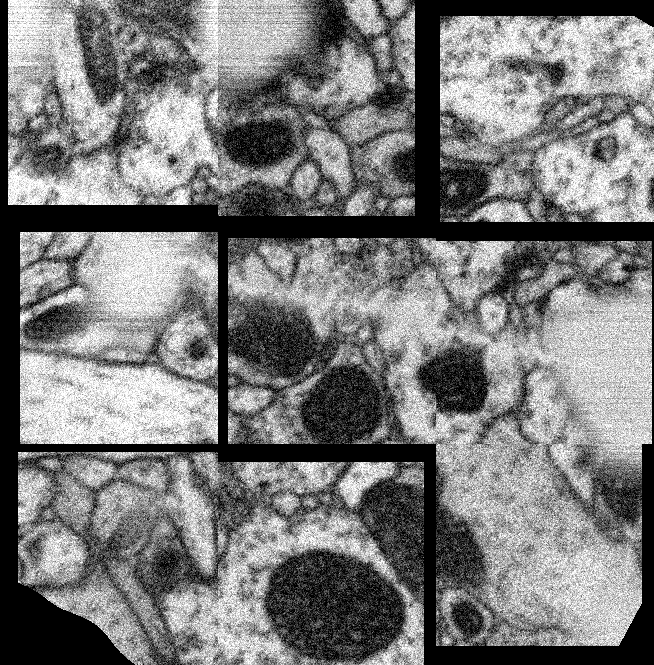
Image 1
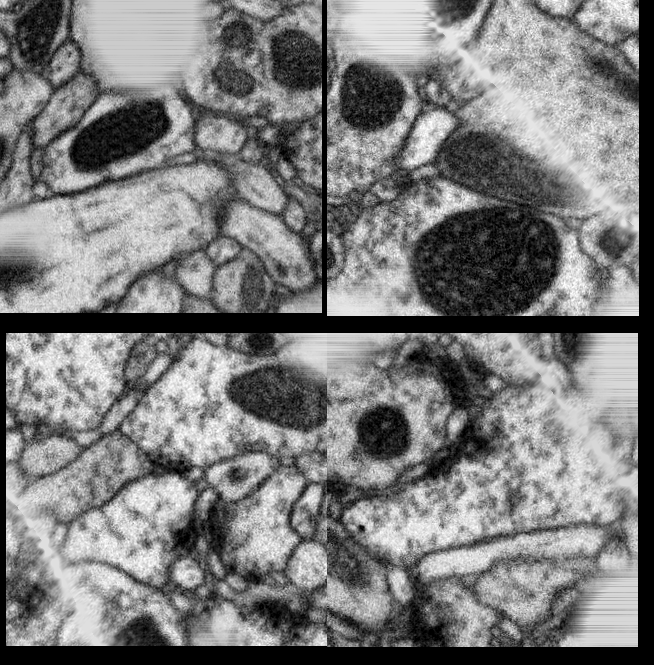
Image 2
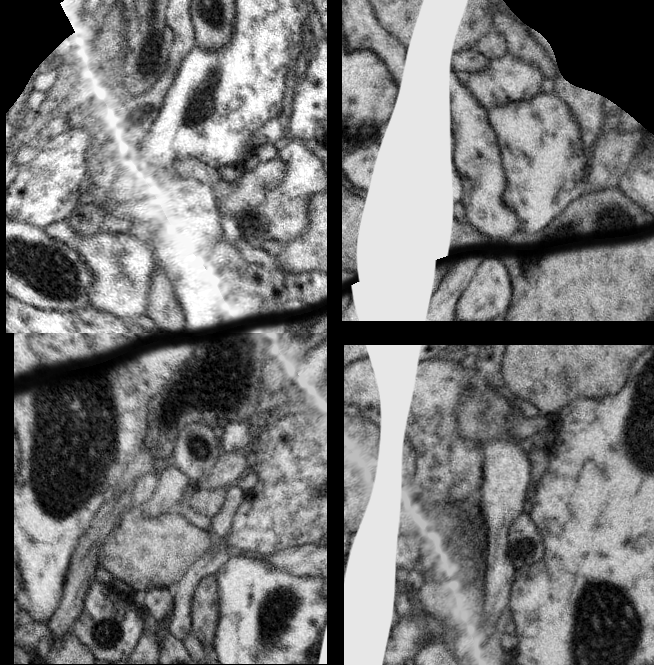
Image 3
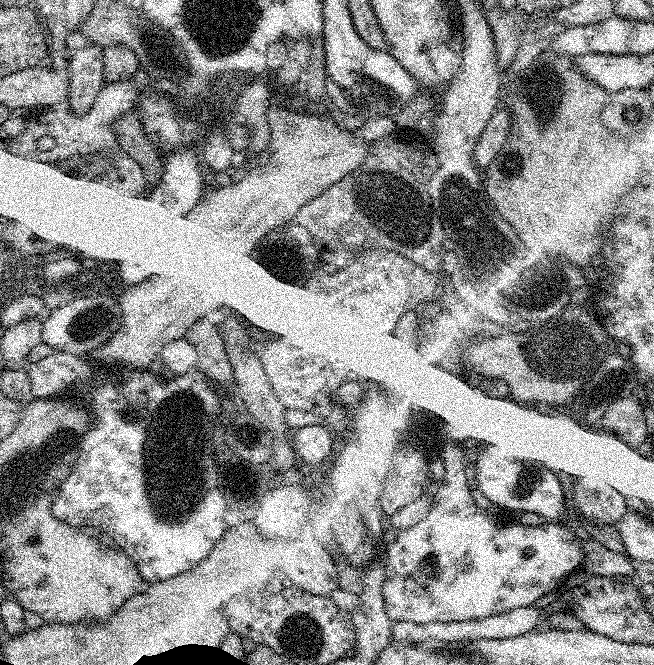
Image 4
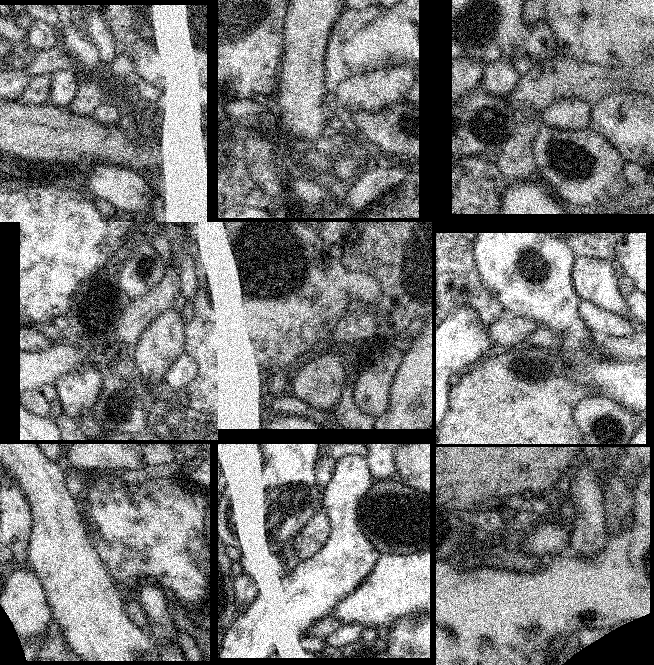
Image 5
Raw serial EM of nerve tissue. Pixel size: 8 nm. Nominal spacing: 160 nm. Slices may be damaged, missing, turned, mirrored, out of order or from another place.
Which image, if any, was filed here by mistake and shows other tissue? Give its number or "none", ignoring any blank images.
none

